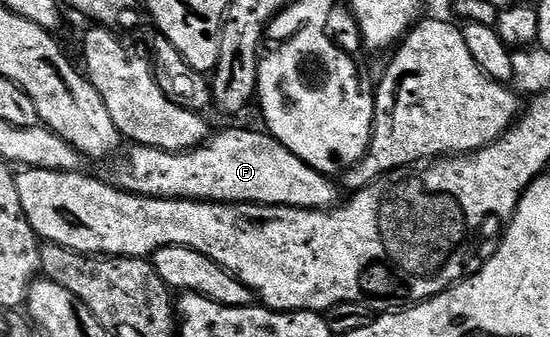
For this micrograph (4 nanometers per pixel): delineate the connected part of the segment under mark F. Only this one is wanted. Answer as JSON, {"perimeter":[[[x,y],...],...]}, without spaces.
{"perimeter":[[[231,127],[216,135],[214,132],[204,143],[189,151],[162,151],[138,145],[130,149],[132,151],[116,165],[113,178],[114,186],[130,195],[147,195],[151,199],[198,199],[205,203],[260,203],[262,207],[300,207],[310,211],[325,211],[340,202],[340,188],[334,178],[305,165],[301,157],[289,153],[281,141],[263,129],[250,131],[247,127]]]}

